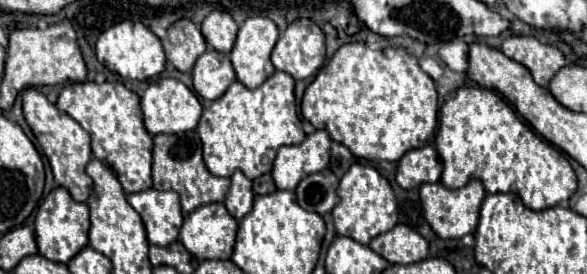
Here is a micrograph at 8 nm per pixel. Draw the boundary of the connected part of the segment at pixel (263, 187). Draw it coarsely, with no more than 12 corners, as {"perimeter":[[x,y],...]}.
{"perimeter":[[270,174],[254,180],[256,194],[270,194],[276,190]]}

